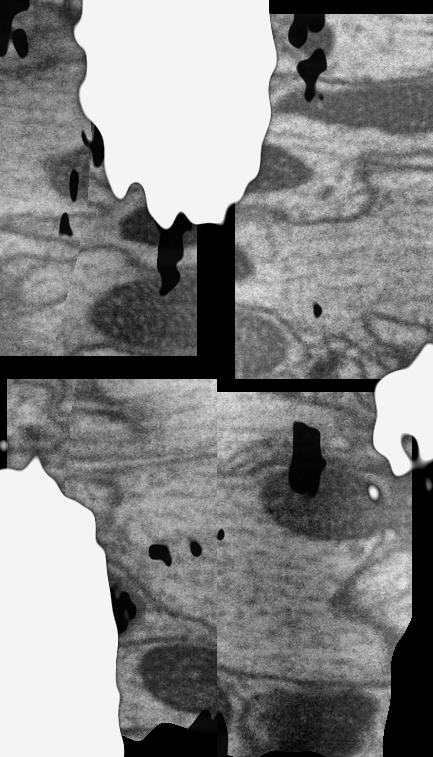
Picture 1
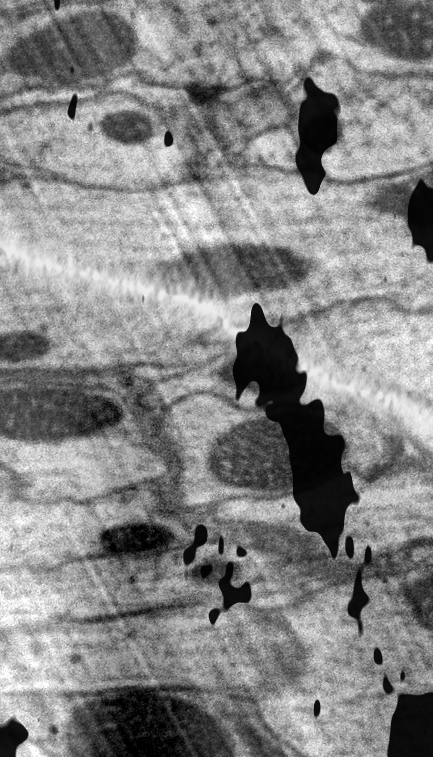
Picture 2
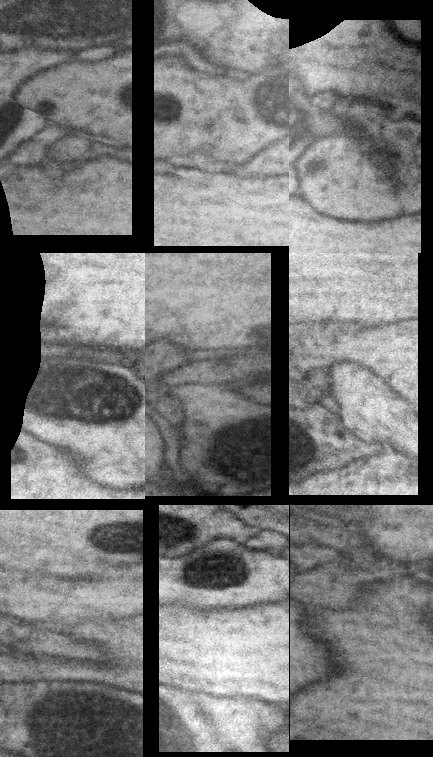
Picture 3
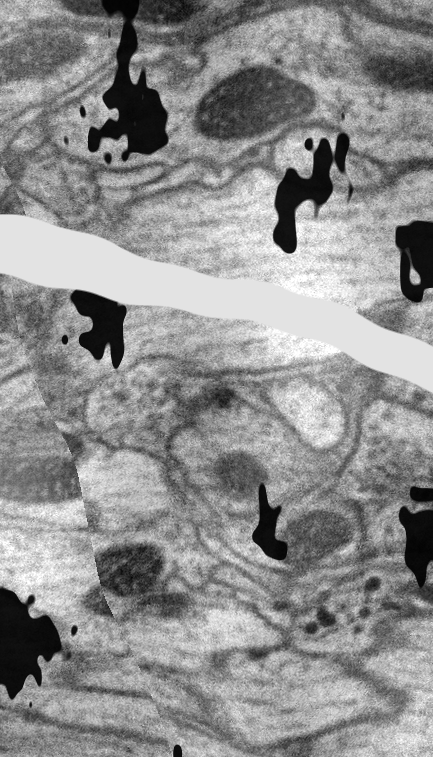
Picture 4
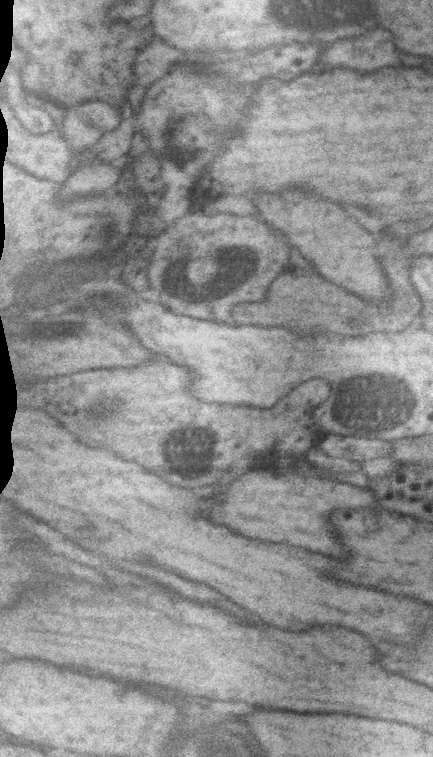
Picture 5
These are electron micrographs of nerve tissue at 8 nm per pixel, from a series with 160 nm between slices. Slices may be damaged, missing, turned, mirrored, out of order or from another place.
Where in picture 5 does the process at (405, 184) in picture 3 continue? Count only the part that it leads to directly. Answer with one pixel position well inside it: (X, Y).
(368, 53)

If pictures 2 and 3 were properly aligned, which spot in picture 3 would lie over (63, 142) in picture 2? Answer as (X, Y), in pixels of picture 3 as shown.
(66, 104)

